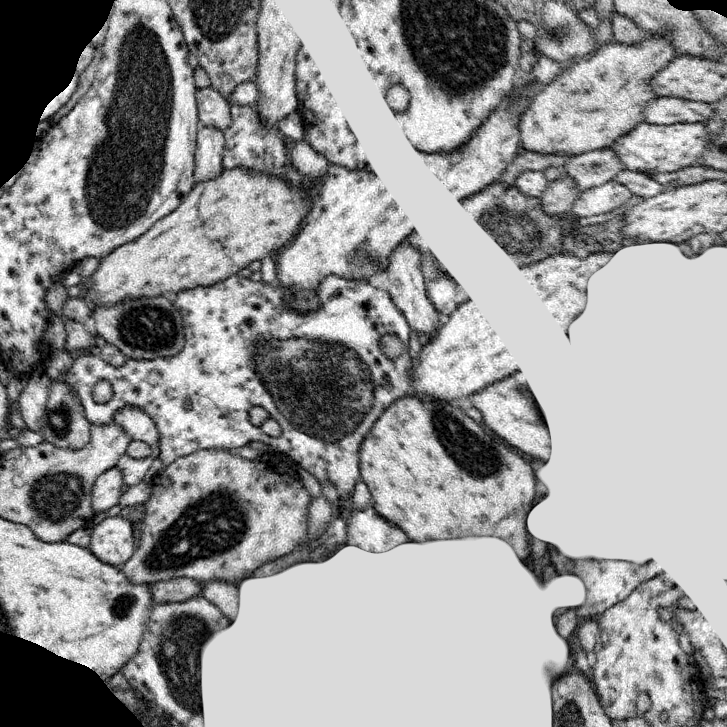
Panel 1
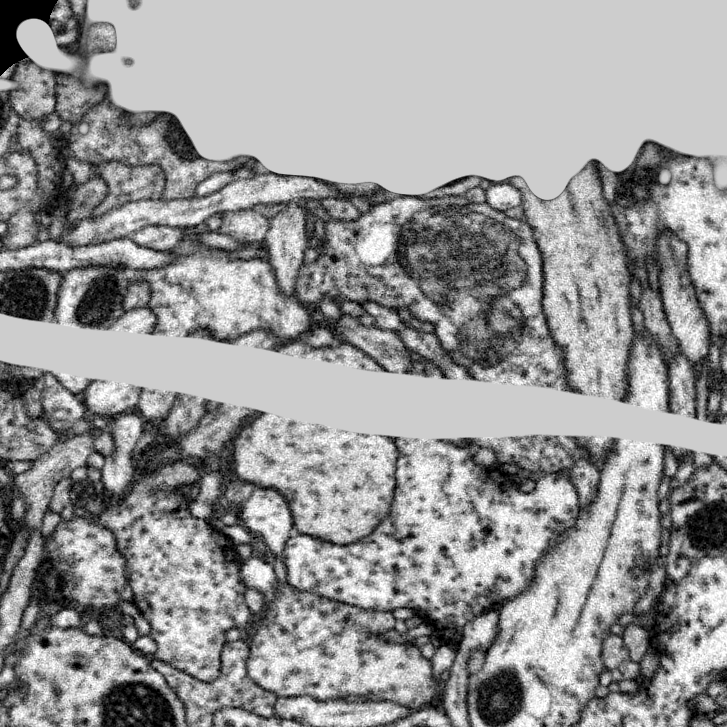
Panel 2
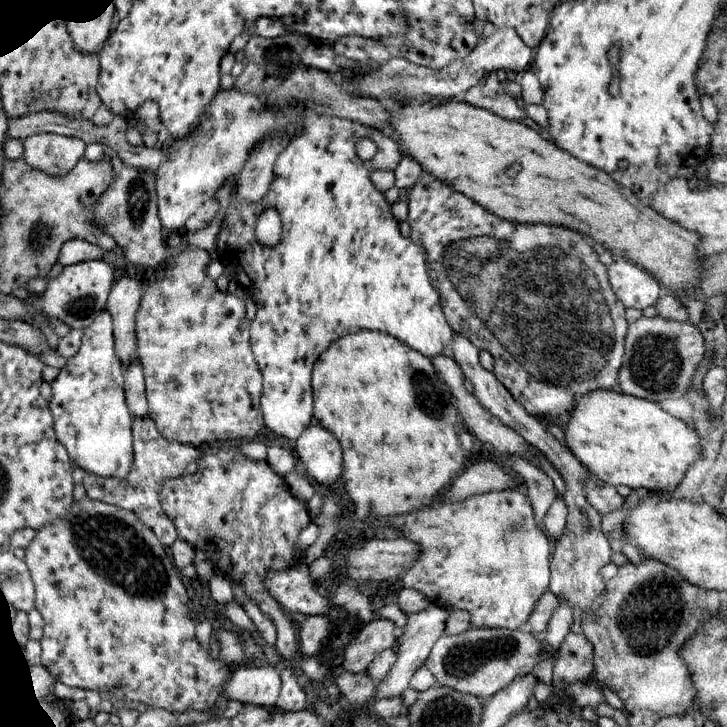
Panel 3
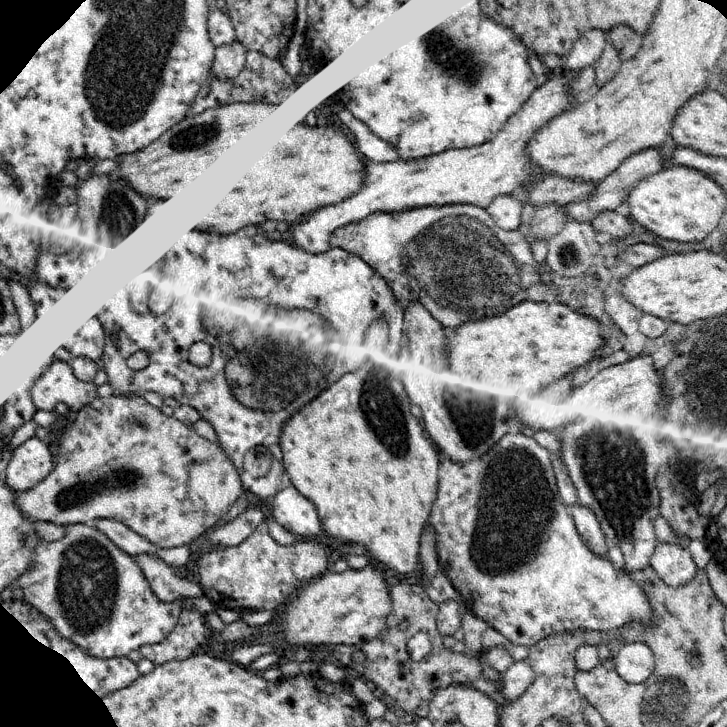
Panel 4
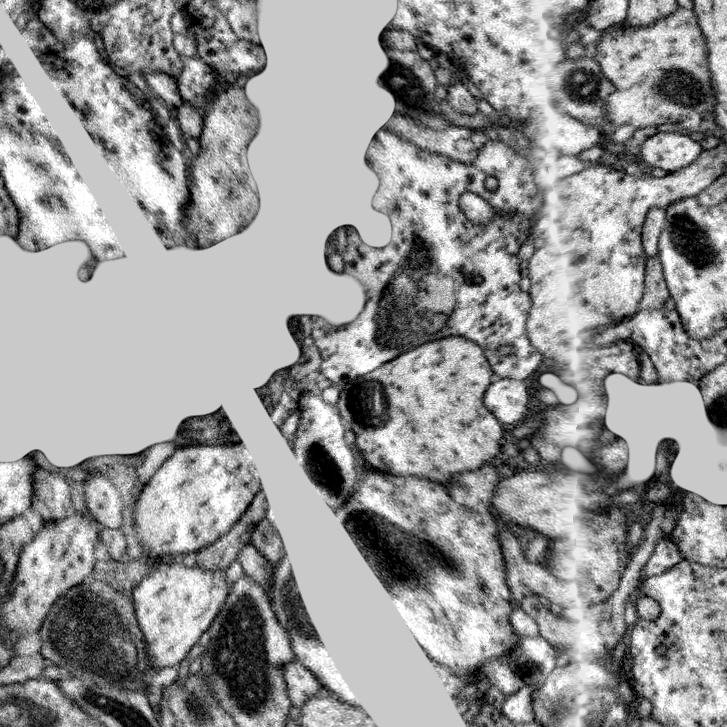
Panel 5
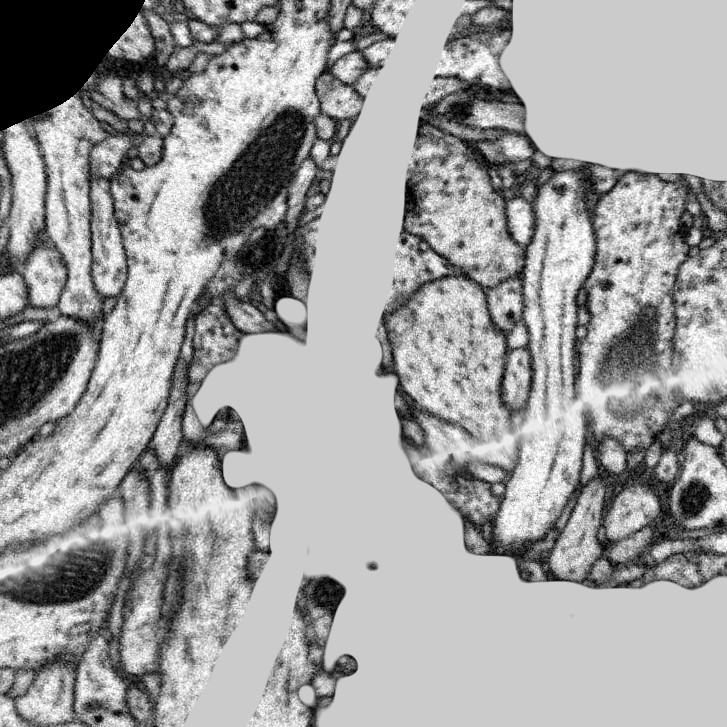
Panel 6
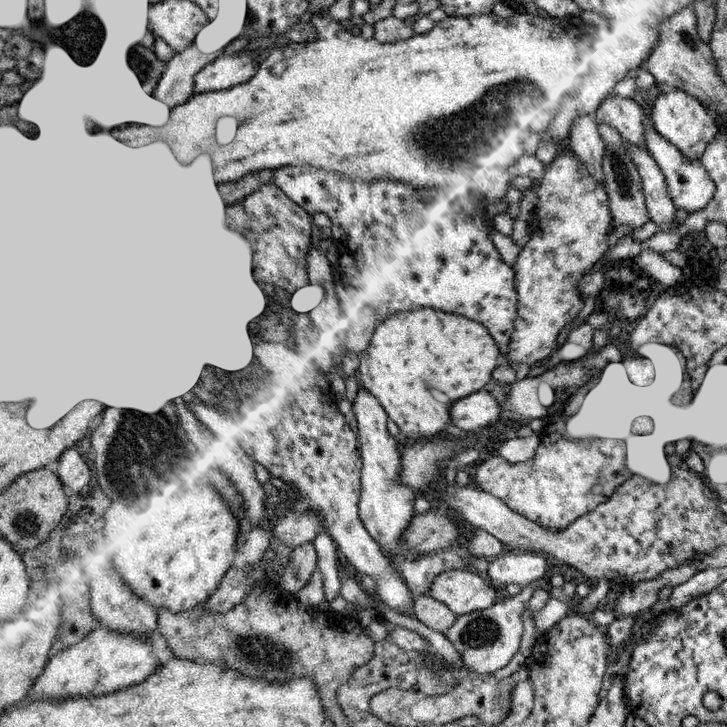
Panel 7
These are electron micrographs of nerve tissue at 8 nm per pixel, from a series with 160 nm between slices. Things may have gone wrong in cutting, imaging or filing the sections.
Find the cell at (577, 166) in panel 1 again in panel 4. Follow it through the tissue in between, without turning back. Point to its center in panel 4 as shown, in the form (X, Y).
(611, 194)

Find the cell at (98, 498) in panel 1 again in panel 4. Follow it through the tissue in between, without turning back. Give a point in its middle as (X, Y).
(57, 385)

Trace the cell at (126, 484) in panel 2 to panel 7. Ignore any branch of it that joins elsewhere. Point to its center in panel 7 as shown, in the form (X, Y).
(523, 568)

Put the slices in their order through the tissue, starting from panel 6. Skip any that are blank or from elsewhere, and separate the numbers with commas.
6, 7, 2, 3, 5, 4, 1

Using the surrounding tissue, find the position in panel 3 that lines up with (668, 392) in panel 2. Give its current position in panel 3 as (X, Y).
(488, 89)

